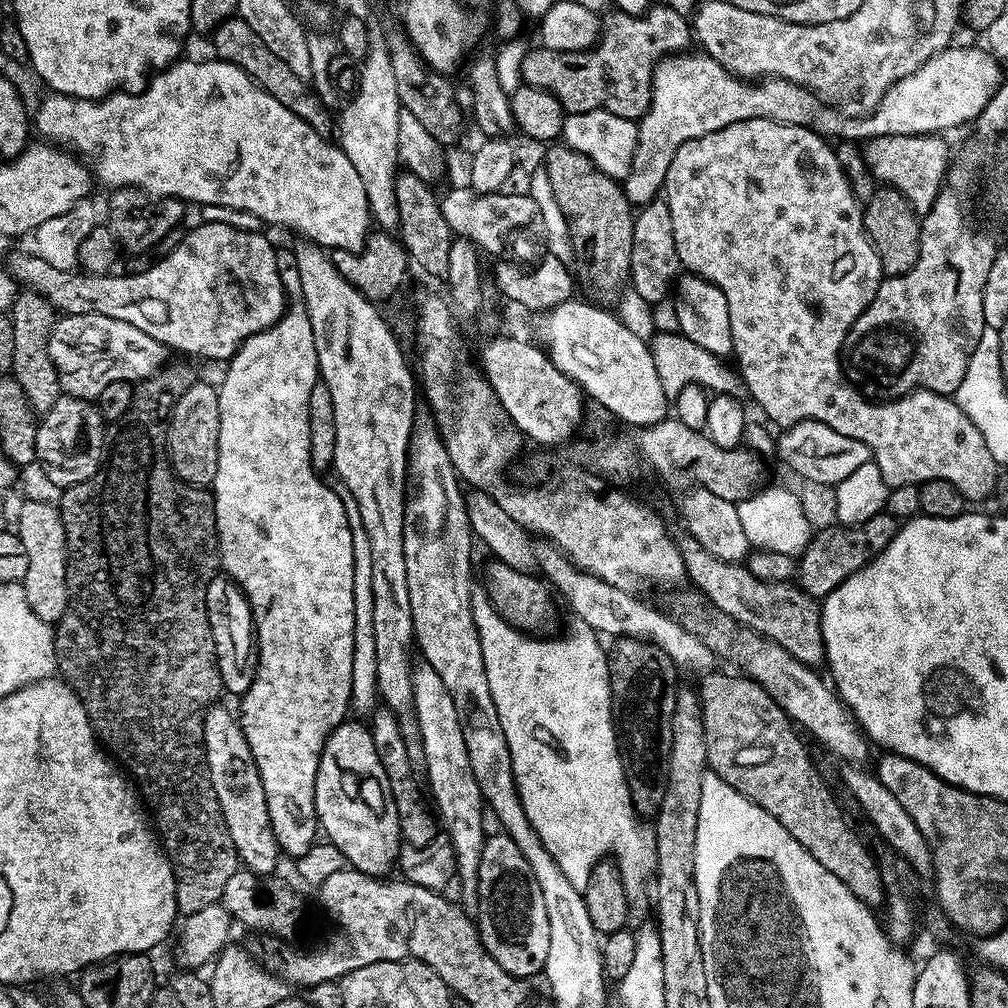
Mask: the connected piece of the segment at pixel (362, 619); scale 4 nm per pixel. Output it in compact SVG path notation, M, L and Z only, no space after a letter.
M339 489L342 510L346 510L346 518L352 535L354 546L354 657L351 663L351 702L349 709L358 718L371 715L378 704L377 693L377 655L374 637L374 592L371 589L371 551L370 542L366 538L366 530L362 518L358 514L358 502L350 494L350 490Z

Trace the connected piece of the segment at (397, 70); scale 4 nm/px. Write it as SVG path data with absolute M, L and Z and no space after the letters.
M389 31L387 37L390 66L394 66L394 86L398 90L401 109L414 114L414 118L422 122L423 128L438 143L451 146L464 128L464 116L466 120L465 109L464 112L460 109L460 104L456 101L456 92L448 81L451 79L443 72L431 71L428 63L416 53L416 48L403 31Z

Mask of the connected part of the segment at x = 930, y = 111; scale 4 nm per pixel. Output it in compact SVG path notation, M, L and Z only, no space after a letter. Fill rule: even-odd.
M949 46L943 48L937 56L932 56L924 65L918 70L914 70L914 74L910 74L906 78L902 78L894 86L890 86L886 90L886 94L880 99L880 104L872 112L867 113L863 118L858 116L849 116L843 111L837 110L835 107L829 106L825 101L821 100L815 92L803 88L800 84L791 84L789 80L778 80L775 78L764 78L759 82L749 82L747 79L741 78L739 75L727 72L723 66L716 61L716 59L710 55L705 54L703 51L685 50L679 54L669 54L658 61L656 68L652 72L652 101L650 106L646 110L646 114L640 117L638 121L638 146L634 150L634 162L632 163L632 169L630 174L622 182L622 187L626 198L634 206L643 206L650 201L657 199L661 195L664 187L664 179L666 178L666 170L670 170L670 162L674 162L674 154L678 154L678 150L686 142L690 142L694 138L702 138L706 134L711 132L717 132L722 130L726 126L730 126L734 122L742 122L743 120L777 120L783 124L801 124L803 128L811 128L813 132L820 133L825 138L833 138L832 136L840 136L836 138L843 138L848 142L863 142L866 140L872 140L875 136L881 136L882 134L906 134L907 136L926 136L929 134L944 134L947 133L947 128L956 128L959 124L968 124L979 121L981 114L984 113L984 107L992 101L992 95L998 90L1002 79L1001 61L997 60L987 47L980 46L980 48L956 48L957 46Z

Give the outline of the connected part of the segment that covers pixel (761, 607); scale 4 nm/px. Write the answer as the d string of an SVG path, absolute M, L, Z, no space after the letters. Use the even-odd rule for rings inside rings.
M689 534L682 536L679 537L678 543L687 579L692 579L701 588L699 591L710 604L712 602L715 605L714 608L719 613L729 615L738 623L752 628L758 635L765 636L778 646L784 647L798 662L811 666L825 663L820 621L821 605L817 597L807 596L803 588L792 582L775 584L769 580L759 580L743 563L719 560L694 537Z

